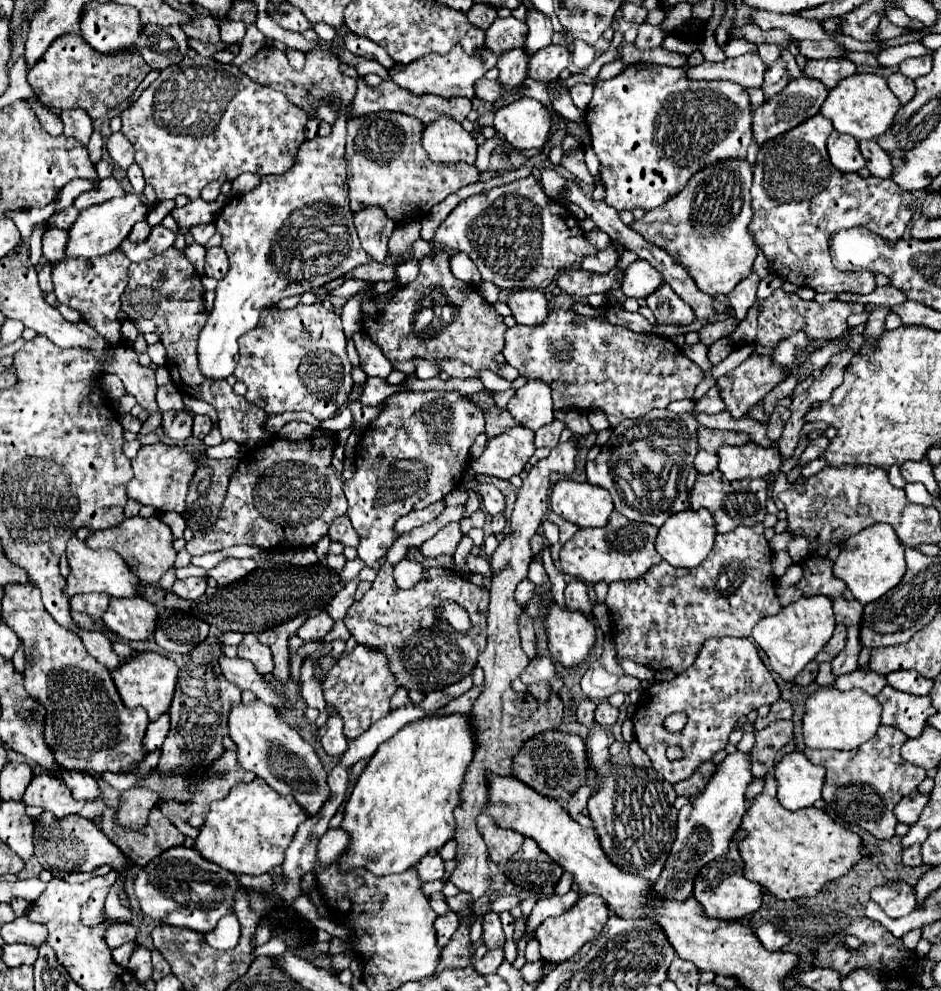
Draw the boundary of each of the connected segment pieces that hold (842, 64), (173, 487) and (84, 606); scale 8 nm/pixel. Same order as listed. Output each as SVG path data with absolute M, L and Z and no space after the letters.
M850 59L844 61L808 61L804 75L822 81L828 89L834 89L844 77L856 75L856 65Z
M154 443L154 445L142 445L138 455L132 459L132 469L134 469L134 479L128 483L126 495L128 499L134 499L142 505L152 505L158 511L184 511L184 501L192 483L192 477L198 469L196 459L184 451L178 445L164 445L164 443Z
M86 593L86 595L76 595L70 599L70 605L74 611L88 613L92 619L102 619L104 611L108 609L110 595L106 593Z

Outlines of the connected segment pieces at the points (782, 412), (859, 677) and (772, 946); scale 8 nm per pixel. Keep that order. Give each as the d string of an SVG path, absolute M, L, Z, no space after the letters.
M778 405L774 409L774 413L770 415L768 419L768 439L770 441L778 441L780 435L782 435L782 429L784 429L784 423L790 419L790 409L784 407L784 405Z
M856 669L844 677L838 677L834 681L834 687L840 689L840 691L848 691L848 689L854 689L854 687L860 687L864 689L866 693L870 695L878 695L884 685L886 685L886 677L884 675L878 675L874 671L862 671L862 669Z
M762 925L758 931L756 931L756 937L760 939L760 943L764 945L764 949L768 951L780 951L786 943L788 943L788 937L780 931L776 931L774 925Z

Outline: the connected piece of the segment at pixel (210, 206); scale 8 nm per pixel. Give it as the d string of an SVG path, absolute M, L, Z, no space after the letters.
M204 199L190 201L186 207L176 207L170 215L178 223L178 233L184 237L190 237L190 229L202 223L212 223L220 213L220 205L216 201L208 203Z

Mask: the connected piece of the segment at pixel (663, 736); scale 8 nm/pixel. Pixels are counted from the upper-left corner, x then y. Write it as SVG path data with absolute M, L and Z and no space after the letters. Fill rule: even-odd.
M708 639L688 671L676 675L668 683L654 683L648 687L634 715L636 741L652 759L654 769L674 785L688 779L702 763L712 761L716 751L728 745L728 735L738 725L740 717L746 717L762 705L772 705L778 699L780 689L750 639ZM674 711L684 711L688 715L688 723L678 735L670 735L662 727L664 717ZM670 745L682 749L682 759L670 761L666 757Z

